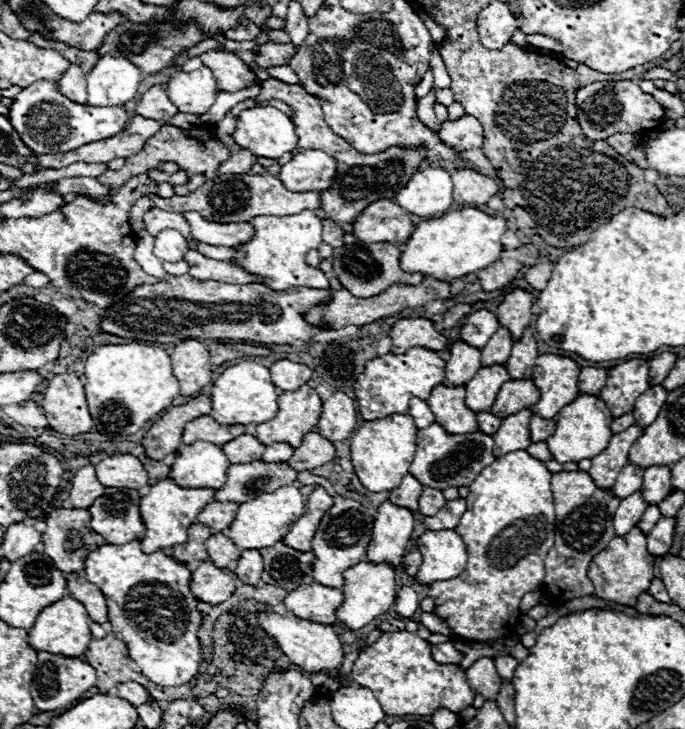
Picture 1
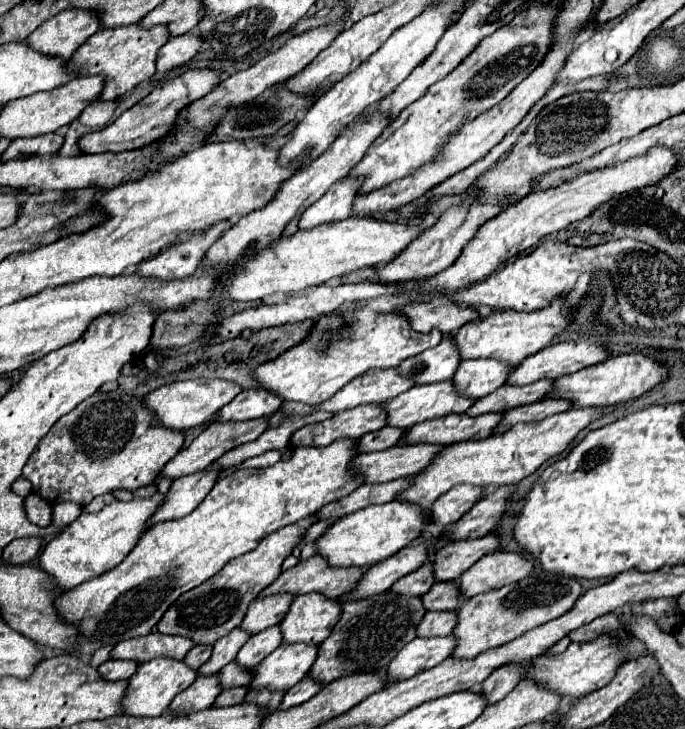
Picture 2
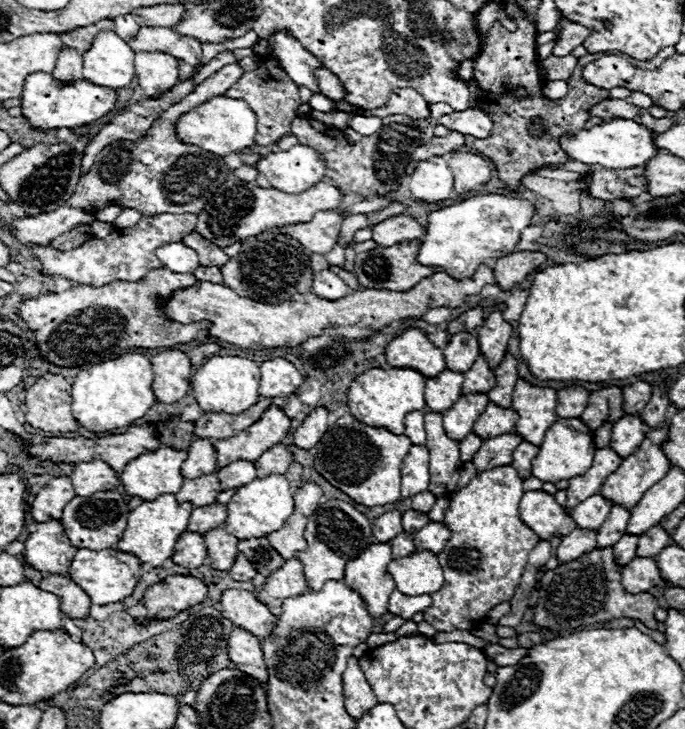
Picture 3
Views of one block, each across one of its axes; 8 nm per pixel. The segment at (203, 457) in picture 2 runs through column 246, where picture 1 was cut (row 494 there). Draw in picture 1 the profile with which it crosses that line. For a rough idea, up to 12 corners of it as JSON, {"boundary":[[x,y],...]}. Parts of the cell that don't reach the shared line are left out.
{"boundary":[[424,488],[418,500],[422,516],[434,516],[444,508],[440,490]]}

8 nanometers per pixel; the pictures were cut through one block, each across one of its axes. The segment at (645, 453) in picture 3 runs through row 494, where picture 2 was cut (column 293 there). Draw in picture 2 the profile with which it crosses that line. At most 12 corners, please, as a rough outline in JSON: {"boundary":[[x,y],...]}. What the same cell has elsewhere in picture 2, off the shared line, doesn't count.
{"boundary":[[312,592],[280,622],[284,642],[320,644],[340,620],[334,598]]}

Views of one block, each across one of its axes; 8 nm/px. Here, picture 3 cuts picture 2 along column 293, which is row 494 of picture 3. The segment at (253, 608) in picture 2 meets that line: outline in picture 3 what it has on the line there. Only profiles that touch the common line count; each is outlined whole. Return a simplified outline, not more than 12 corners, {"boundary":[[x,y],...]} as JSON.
{"boundary":[[604,496],[580,502],[570,512],[580,528],[598,528],[612,502]]}

